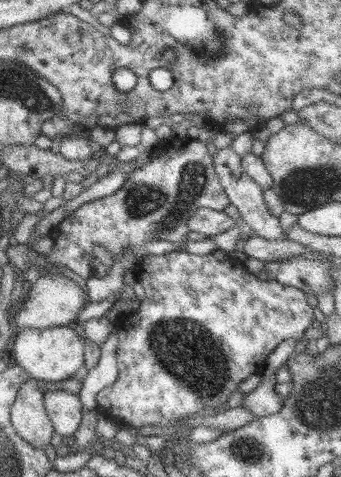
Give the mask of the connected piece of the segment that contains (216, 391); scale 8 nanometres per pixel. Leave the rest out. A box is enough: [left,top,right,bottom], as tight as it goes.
[95,251,313,428]

